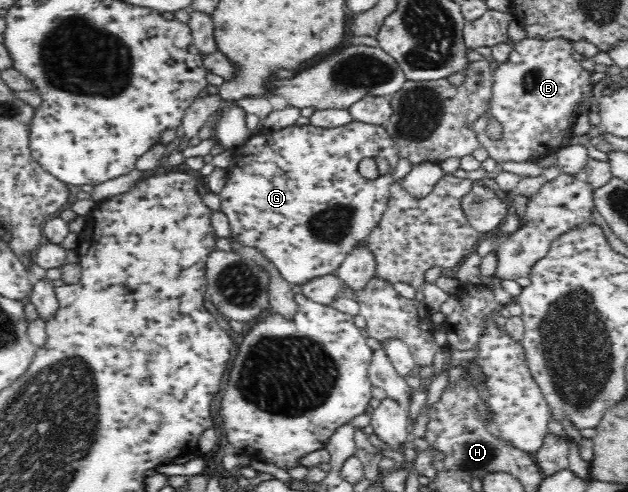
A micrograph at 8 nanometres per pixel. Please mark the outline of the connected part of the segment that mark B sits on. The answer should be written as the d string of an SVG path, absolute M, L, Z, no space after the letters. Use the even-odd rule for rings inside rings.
M565 37L555 39L524 38L512 43L513 49L509 57L497 65L494 71L494 83L492 87L491 115L478 119L474 123L474 130L481 146L487 149L489 157L495 159L498 165L505 162L527 162L540 158L544 153L558 151L563 145L563 139L571 134L571 127L575 113L573 107L593 97L587 97L591 91L590 81L594 74L588 66L574 58L577 53L575 42ZM497 121L501 127L501 135L497 139L491 139L489 135L489 123Z

